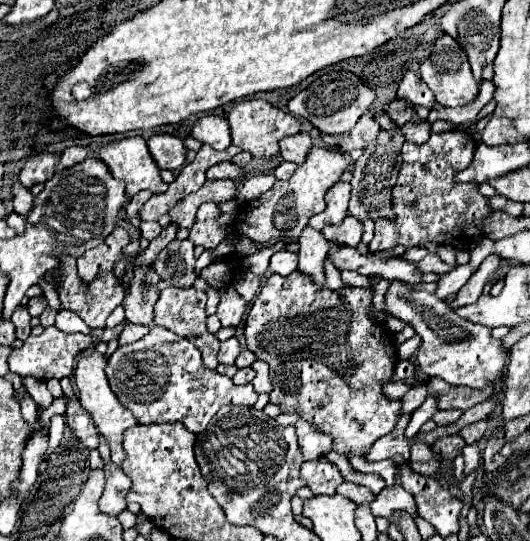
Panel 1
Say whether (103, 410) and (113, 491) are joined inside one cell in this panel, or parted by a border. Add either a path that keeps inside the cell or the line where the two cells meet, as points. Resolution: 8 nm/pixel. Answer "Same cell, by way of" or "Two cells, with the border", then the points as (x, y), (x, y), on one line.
Two cells, with the border (99, 435), (104, 436), (106, 442), (108, 443), (111, 452), (112, 462), (114, 462), (114, 464), (121, 465)

